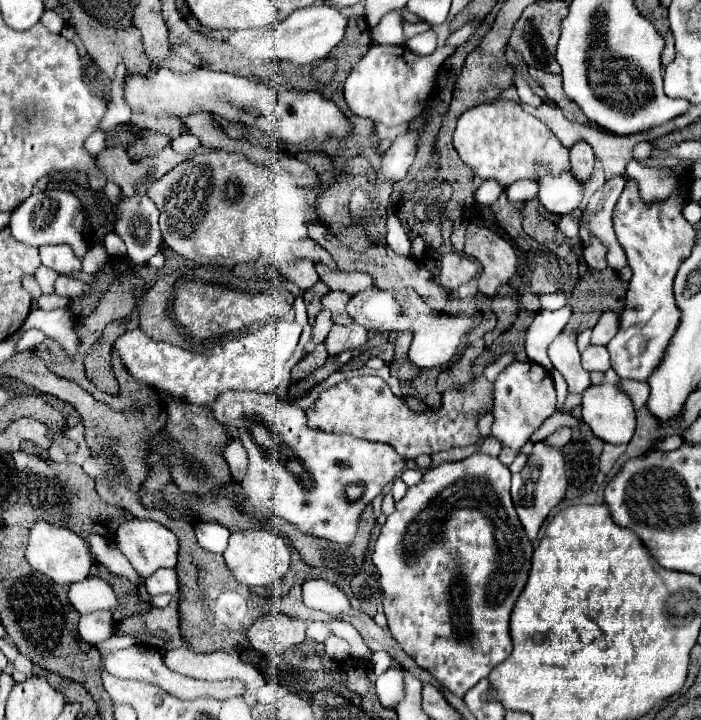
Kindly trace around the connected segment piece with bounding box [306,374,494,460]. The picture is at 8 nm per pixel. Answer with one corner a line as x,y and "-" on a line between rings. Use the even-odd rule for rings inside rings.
354,376
318,394
314,404
306,410
308,428
322,432
352,434
372,442
390,444
404,460
420,454
438,454
454,446
470,446
480,442
476,422
488,412
494,396
494,384
482,376
476,376
466,388
442,392
442,404
436,410
414,412
404,398
392,394
386,380
380,376

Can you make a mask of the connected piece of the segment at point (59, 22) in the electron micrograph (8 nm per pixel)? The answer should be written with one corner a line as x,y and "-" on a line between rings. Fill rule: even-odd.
46,10
44,14
42,14
42,20
40,20
42,24
44,24
44,28
48,30
48,32
52,32
52,34
60,34
60,30
64,28
64,20
54,12
54,10

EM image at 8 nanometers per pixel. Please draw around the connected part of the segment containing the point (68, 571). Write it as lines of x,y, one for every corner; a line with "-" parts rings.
38,522
32,526
26,560
36,572
46,574
48,578
52,578
58,584
72,584
72,582
84,580
88,576
88,570
92,564
92,556
88,554
88,548
80,536
74,536
74,532
70,532
66,528
56,528
46,522

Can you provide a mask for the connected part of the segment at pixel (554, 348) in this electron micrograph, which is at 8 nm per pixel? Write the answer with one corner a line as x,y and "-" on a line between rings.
562,332
548,348
548,356
554,368
564,376
570,392
584,392
590,386
588,372
580,364
580,352
576,348
576,334

